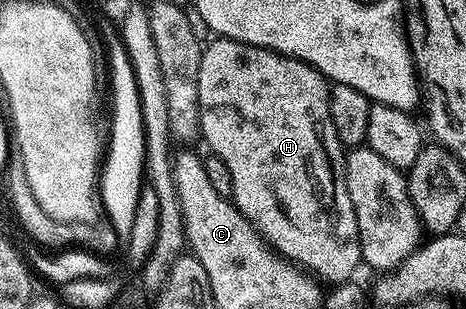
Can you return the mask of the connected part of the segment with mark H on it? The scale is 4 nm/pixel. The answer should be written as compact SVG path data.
M213 38L210 44L206 43L201 50L199 62L199 129L200 139L205 139L208 151L227 165L227 171L231 173L231 190L233 205L247 218L247 222L253 224L254 230L261 235L262 240L277 253L278 256L296 264L306 273L312 274L318 281L329 286L343 284L352 281L357 275L357 267L362 267L361 243L359 242L359 226L355 218L355 210L351 206L351 194L347 194L347 182L345 181L345 157L346 149L341 143L339 134L335 134L335 122L331 122L331 106L329 105L329 90L331 84L316 68L310 64L304 64L290 56L280 56L270 48L260 48L254 44L244 44L238 40L226 40Z

